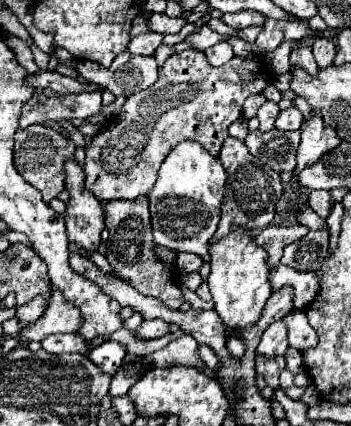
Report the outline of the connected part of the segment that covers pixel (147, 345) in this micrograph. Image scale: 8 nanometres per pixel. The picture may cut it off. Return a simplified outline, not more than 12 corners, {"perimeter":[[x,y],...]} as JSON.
{"perimeter":[[121,328],[110,340],[121,343],[127,354],[143,357],[164,348],[183,336],[173,334],[151,340],[138,339],[132,331]]}

